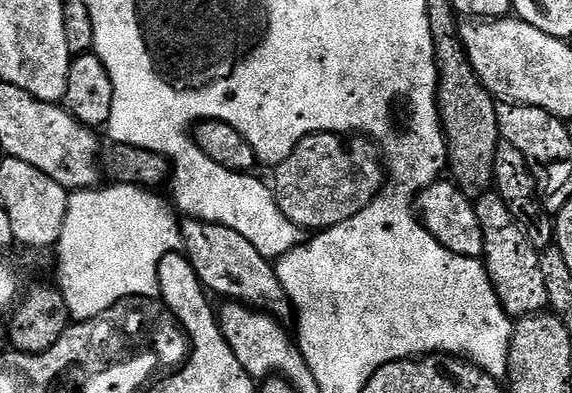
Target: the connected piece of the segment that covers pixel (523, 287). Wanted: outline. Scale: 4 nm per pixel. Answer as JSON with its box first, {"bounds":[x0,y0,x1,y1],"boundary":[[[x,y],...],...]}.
{"bounds":[474,190,549,318],"boundary":[[[487,190],[480,196],[483,197],[476,199],[474,205],[485,238],[485,267],[503,308],[513,318],[534,316],[544,311],[549,305],[549,290],[547,276],[541,274],[540,249],[533,246],[526,227],[520,223],[516,213],[512,212],[511,205],[498,191]]]}

